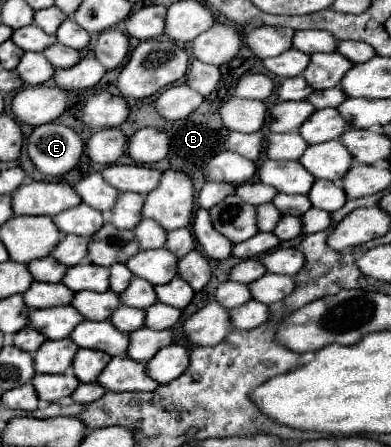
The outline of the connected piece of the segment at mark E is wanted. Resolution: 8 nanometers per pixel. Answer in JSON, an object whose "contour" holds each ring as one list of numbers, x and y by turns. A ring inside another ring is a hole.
{"contour":[[46,123,32,131,26,151,42,175,62,177,78,165,84,153,84,143,70,127]]}

